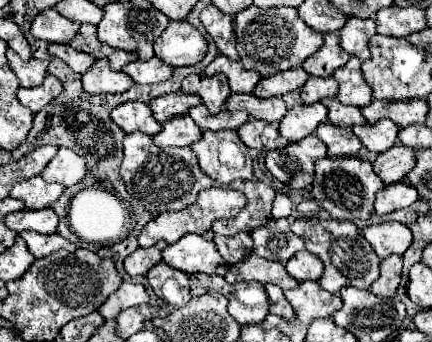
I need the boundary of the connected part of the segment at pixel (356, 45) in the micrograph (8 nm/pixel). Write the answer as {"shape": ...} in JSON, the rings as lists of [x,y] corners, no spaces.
{"shape":[[[348,18],[348,22],[344,24],[344,28],[338,34],[340,34],[340,46],[348,54],[352,54],[360,60],[370,58],[368,42],[376,34],[376,22],[372,18],[364,18],[364,20]]]}

